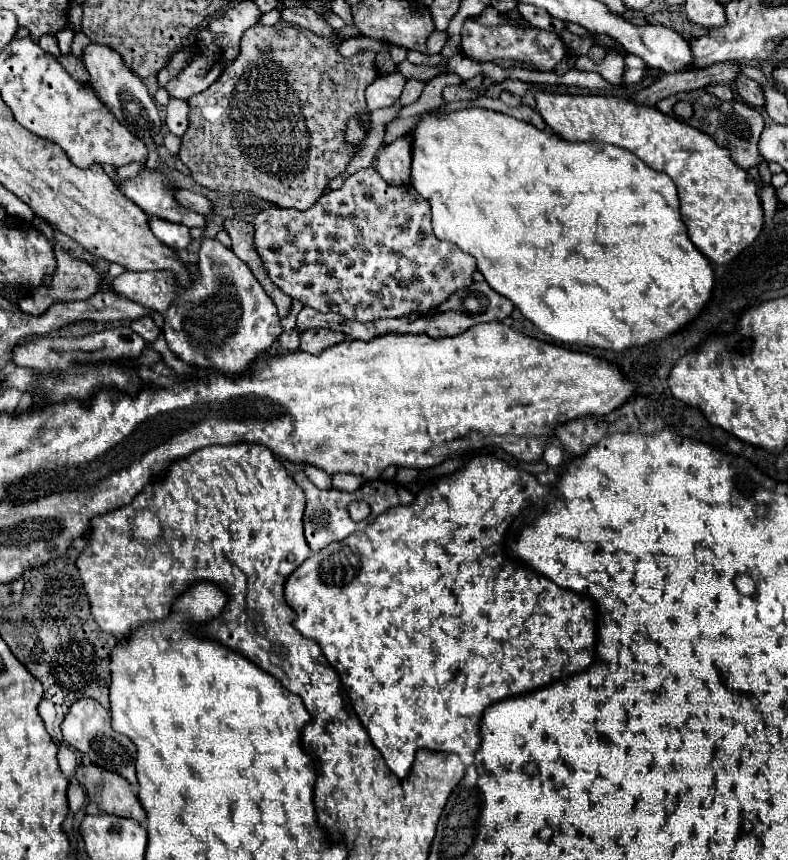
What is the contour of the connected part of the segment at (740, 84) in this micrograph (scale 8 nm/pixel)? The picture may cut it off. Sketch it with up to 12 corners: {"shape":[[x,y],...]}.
{"shape":[[738,73],[734,77],[738,97],[752,107],[764,107],[756,81]]}

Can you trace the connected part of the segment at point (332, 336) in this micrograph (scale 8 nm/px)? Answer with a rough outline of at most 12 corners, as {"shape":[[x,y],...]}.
{"shape":[[308,329],[300,351],[318,355],[344,341],[340,331]]}

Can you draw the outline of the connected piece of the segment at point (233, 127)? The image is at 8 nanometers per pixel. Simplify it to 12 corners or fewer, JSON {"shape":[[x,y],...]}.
{"shape":[[280,19],[190,97],[180,161],[312,207],[376,53]]}

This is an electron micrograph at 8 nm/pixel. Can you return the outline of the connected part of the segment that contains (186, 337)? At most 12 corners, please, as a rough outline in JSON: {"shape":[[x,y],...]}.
{"shape":[[228,247],[164,315],[170,351],[238,377],[284,331]]}

